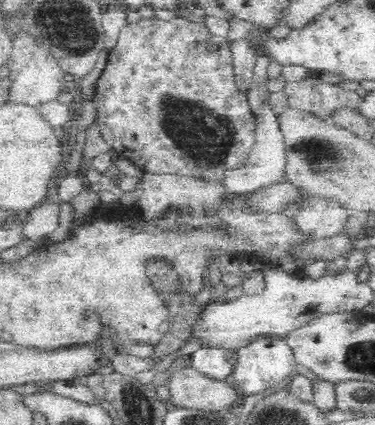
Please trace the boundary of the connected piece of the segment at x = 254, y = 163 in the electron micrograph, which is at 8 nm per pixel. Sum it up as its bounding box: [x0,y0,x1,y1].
[226,98,287,193]

